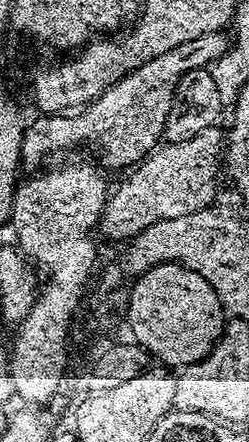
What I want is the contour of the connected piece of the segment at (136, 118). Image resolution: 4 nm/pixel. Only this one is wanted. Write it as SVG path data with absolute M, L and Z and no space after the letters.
M222 32L199 36L199 40L187 40L187 44L179 44L171 48L171 52L163 52L163 56L155 56L155 60L141 63L139 68L123 76L86 106L66 114L37 116L30 126L28 123L24 127L21 135L20 165L40 167L45 154L73 150L76 146L101 146L100 165L106 171L124 171L136 166L162 141L167 112L171 112L171 100L182 76L212 66L216 58L222 58L229 50L229 43L230 39Z

